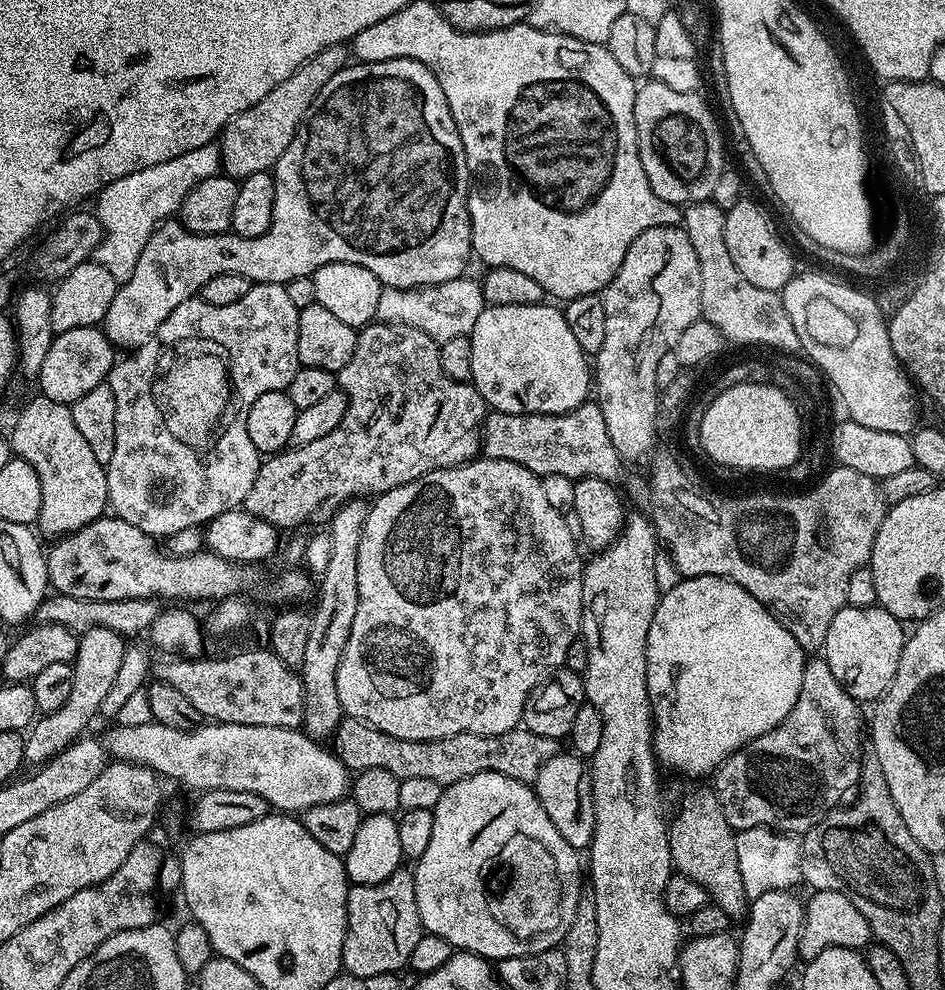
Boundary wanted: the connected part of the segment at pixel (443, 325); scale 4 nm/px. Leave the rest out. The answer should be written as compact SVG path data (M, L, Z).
M468 279L431 284L428 288L381 287L376 320L385 324L414 326L439 345L450 342L450 338L471 337L474 322L478 322L478 314L482 314L486 305L479 283Z

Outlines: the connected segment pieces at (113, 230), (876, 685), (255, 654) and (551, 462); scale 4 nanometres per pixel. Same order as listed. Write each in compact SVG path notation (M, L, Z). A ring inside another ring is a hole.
M213 142L198 146L198 150L186 150L186 154L170 158L170 162L134 170L134 174L126 174L126 178L107 184L94 200L94 214L104 228L104 236L94 253L96 263L106 266L106 270L114 274L117 285L124 284L130 274L134 274L134 266L138 266L138 258L142 258L142 250L146 250L146 242L150 242L157 226L179 213L186 194L190 194L198 182L219 176L221 172L220 146Z
M845 607L834 614L830 630L826 630L826 642L822 659L830 666L830 674L838 678L842 690L857 702L875 702L884 695L898 670L898 658L902 658L906 628L900 619L884 608Z
M267 647L252 648L237 656L224 656L221 660L205 658L164 658L154 668L155 679L174 686L189 702L194 702L201 718L218 724L241 724L242 726L278 726L299 729L304 722L304 684L300 673L274 655Z
M585 402L566 414L506 414L495 410L489 411L482 425L482 452L487 459L518 462L526 466L538 477L550 474L562 474L572 481L582 478L598 478L609 482L615 481L622 461L610 442L610 434L606 434L606 422L602 418L599 403Z

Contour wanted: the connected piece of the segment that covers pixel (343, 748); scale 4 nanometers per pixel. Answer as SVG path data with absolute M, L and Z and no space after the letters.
M351 718L341 719L330 744L349 773L357 774L378 767L390 771L400 781L431 778L445 786L483 772L506 774L506 778L532 786L538 778L540 765L554 758L562 748L561 741L539 736L523 726L514 727L506 734L454 734L437 740L407 740L382 734L382 730Z

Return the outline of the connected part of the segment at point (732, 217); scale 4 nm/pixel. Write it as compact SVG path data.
M742 198L738 206L734 206L734 210L724 213L726 247L730 250L730 258L734 258L734 266L738 266L742 278L746 278L746 282L753 286L758 286L758 290L783 293L797 271L796 264L792 261L792 252L784 245L783 238L776 233L767 210L748 199Z

